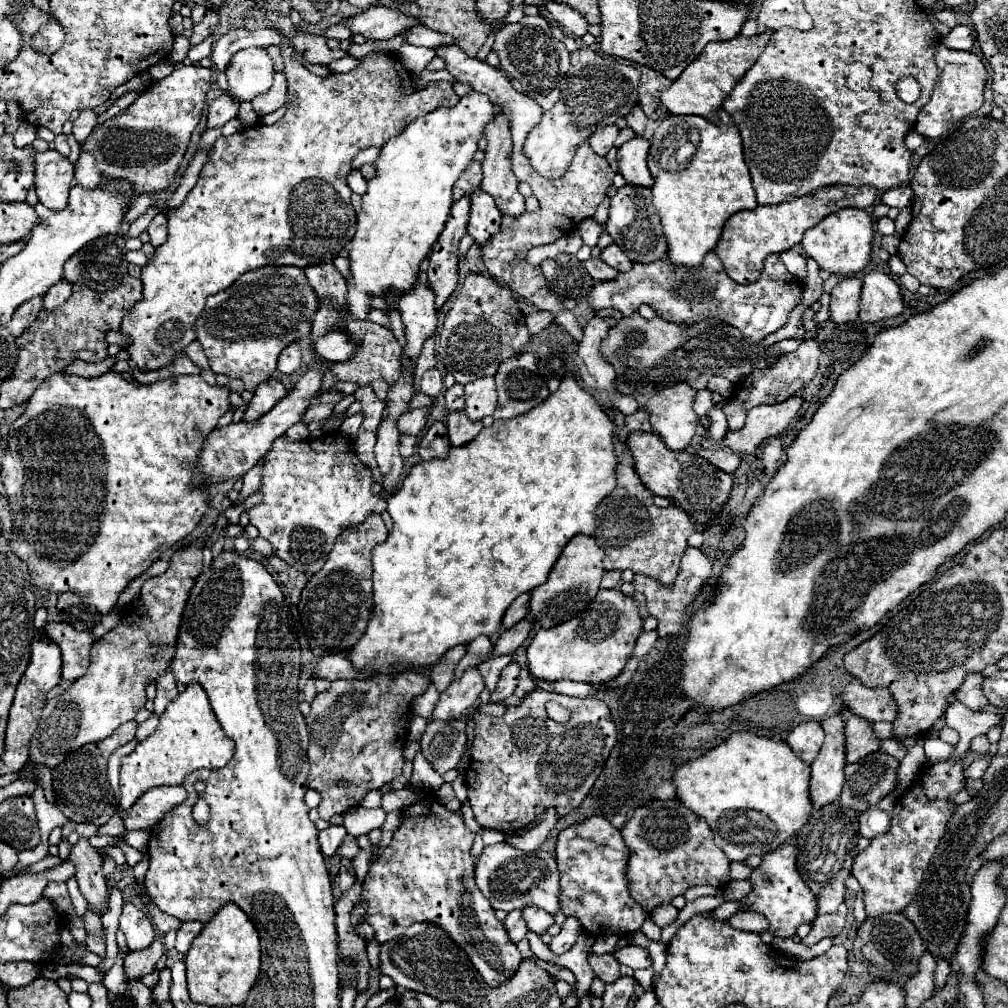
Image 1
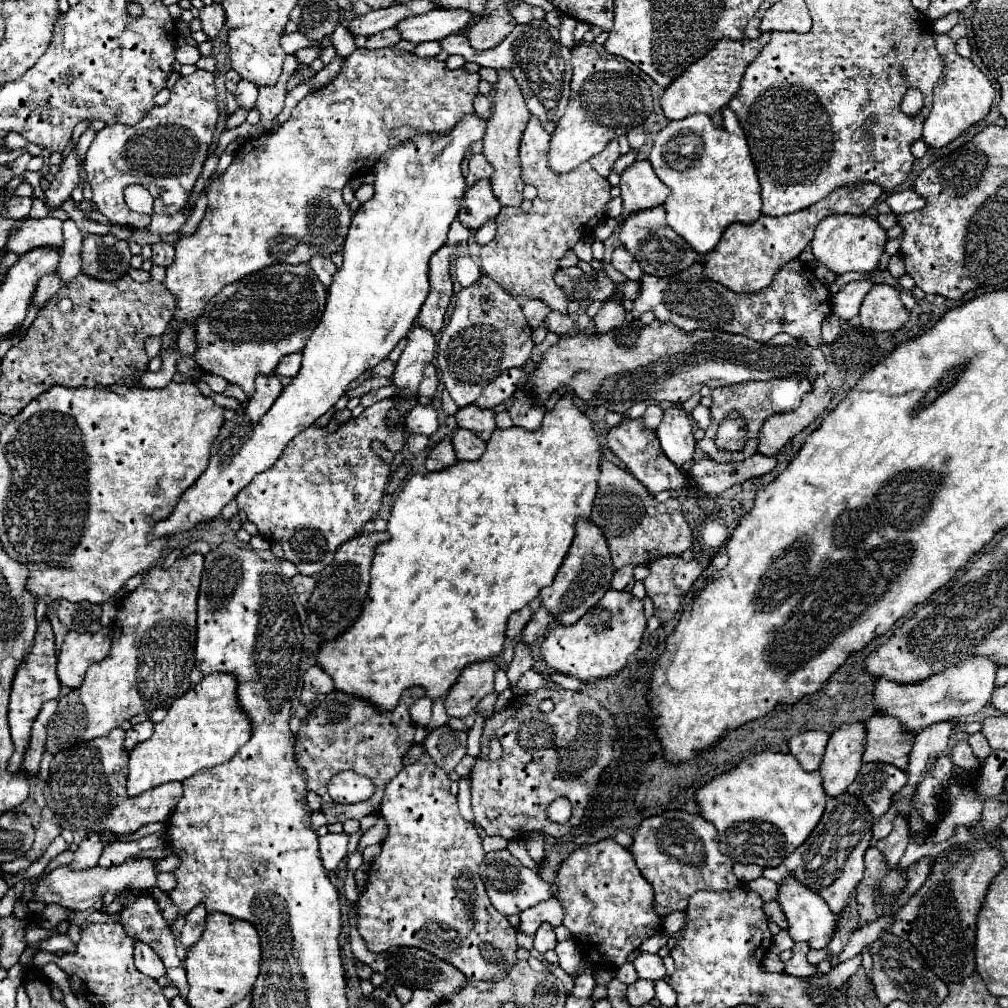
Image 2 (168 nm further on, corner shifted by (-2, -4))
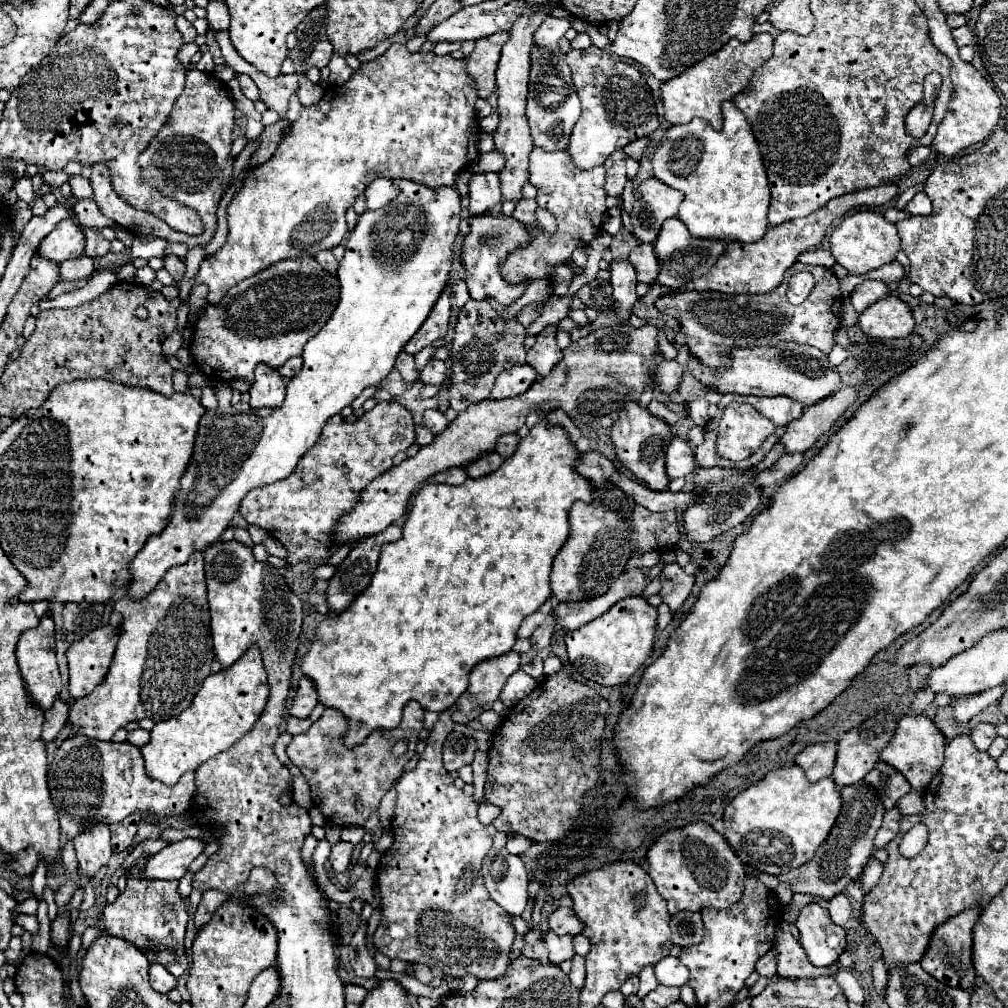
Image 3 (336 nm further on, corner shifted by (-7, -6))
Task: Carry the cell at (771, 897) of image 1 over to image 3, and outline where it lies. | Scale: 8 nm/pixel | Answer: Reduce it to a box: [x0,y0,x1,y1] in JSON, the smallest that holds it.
[797,903,847,967]

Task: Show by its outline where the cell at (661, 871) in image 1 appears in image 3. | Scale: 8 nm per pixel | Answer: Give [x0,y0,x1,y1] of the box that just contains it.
[647,821,745,915]

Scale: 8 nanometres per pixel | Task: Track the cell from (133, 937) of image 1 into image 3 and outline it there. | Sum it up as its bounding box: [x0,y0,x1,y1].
[149,963,177,995]

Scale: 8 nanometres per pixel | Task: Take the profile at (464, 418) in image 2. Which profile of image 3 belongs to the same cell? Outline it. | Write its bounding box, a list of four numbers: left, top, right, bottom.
[497,433,521,459]

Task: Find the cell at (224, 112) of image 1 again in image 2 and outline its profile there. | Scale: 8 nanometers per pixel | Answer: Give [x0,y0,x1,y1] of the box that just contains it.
[234,79,258,109]

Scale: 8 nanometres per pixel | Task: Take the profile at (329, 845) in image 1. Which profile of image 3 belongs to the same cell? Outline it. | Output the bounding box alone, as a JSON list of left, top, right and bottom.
[329,841,353,873]

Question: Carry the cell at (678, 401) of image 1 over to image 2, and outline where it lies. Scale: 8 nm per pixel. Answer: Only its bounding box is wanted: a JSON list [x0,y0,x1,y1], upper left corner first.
[656,405,696,467]

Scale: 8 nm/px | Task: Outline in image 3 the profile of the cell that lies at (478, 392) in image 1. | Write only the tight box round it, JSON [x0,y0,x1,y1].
[491,365,537,399]

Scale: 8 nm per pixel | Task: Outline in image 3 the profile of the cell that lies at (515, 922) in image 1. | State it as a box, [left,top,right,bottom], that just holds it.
[549,907,585,935]

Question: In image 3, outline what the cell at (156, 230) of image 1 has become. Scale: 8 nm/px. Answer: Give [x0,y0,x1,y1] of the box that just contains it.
[165,257,185,281]

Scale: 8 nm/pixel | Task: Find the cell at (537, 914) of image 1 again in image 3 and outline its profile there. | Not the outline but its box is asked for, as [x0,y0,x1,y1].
[545,931,575,963]

